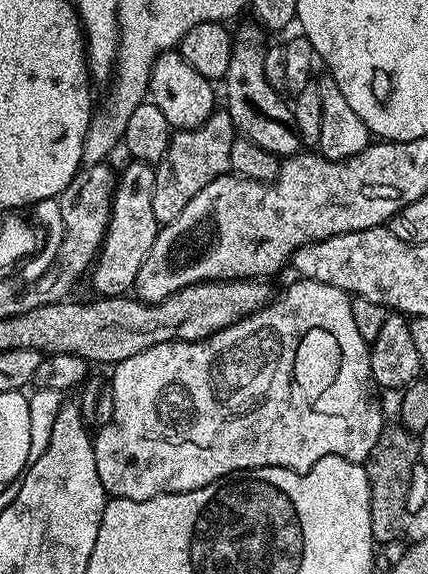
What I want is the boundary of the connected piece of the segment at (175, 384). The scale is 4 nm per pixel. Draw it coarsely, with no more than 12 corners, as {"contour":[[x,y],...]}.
{"contour":[[297,278],[111,368],[109,496],[364,463],[348,292]]}

